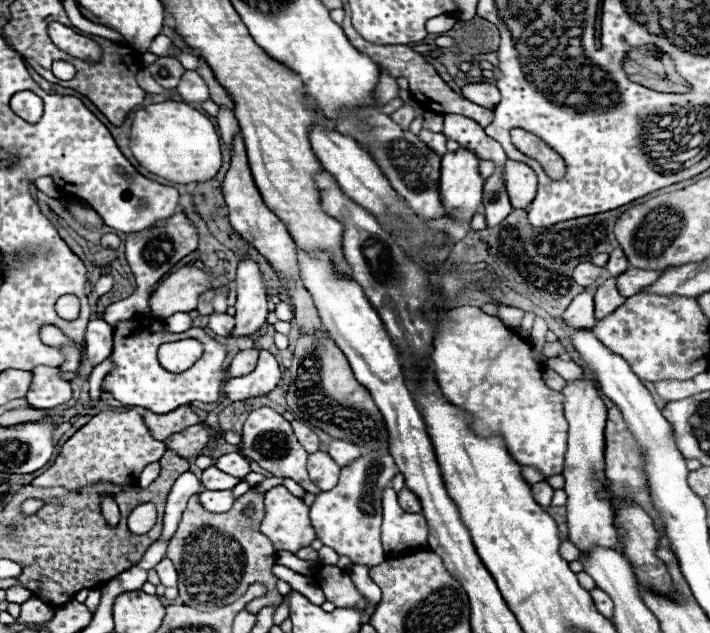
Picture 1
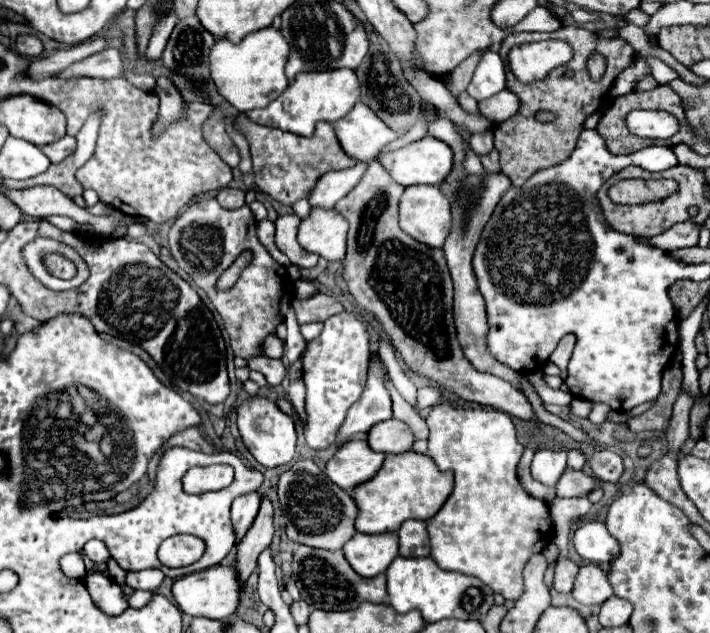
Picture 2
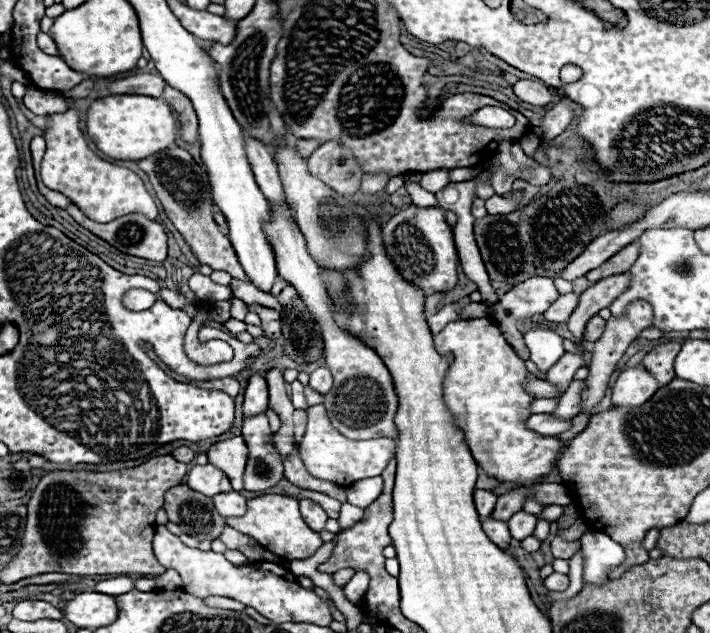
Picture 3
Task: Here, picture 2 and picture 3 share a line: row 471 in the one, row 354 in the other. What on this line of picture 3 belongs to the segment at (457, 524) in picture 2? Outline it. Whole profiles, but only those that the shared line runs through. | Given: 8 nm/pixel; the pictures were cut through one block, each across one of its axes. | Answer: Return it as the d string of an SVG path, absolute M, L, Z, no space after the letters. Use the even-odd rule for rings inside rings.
M490 318L450 322L434 336L434 346L438 352L448 352L454 358L444 382L444 400L456 416L456 424L464 430L474 460L496 480L520 482L520 486L528 488L530 494L524 512L538 514L544 506L532 500L532 486L552 470L562 440L540 436L526 428L526 420L530 418L528 408L534 398L522 388L524 376L528 374L524 360L516 356Z

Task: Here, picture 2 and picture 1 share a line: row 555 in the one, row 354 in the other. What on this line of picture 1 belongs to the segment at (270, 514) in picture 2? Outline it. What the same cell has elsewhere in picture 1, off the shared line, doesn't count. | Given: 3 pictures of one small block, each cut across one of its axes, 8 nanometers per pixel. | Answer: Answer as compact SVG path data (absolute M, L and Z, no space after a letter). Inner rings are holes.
M248 348L248 350L238 352L238 354L234 356L234 360L230 362L230 368L226 370L226 378L244 376L244 374L252 372L252 368L256 368L258 356L260 356L260 350L258 350L258 348Z

